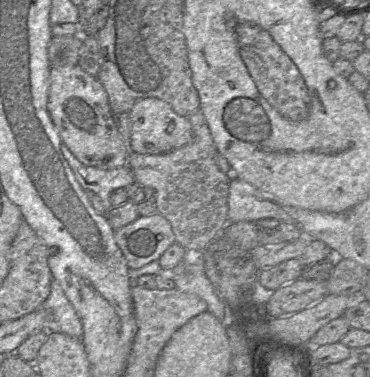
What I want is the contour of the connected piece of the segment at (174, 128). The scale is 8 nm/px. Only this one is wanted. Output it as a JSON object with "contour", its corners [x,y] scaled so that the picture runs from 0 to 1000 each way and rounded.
{"contour":[[[427,260],[373,265],[349,294],[349,326],[357,406],[430,411],[489,393],[522,371],[511,316],[478,302],[451,271]]]}

